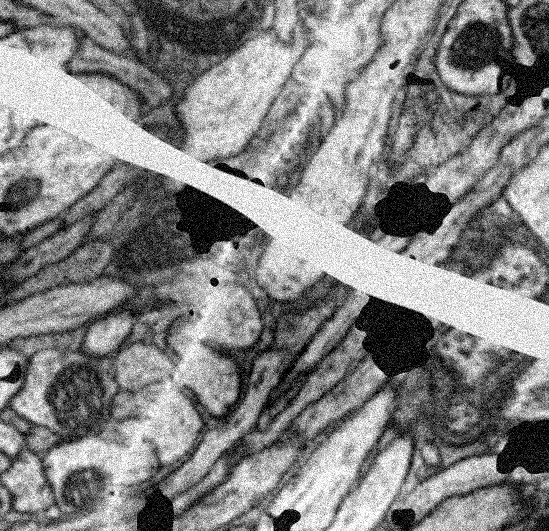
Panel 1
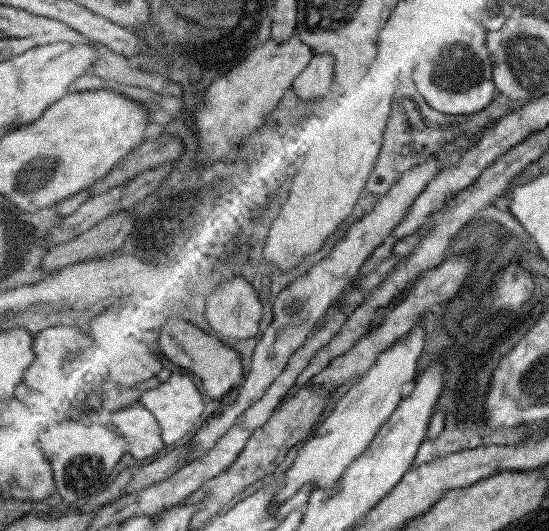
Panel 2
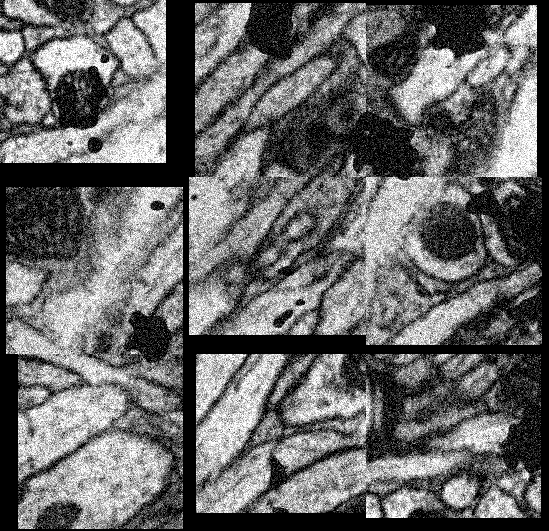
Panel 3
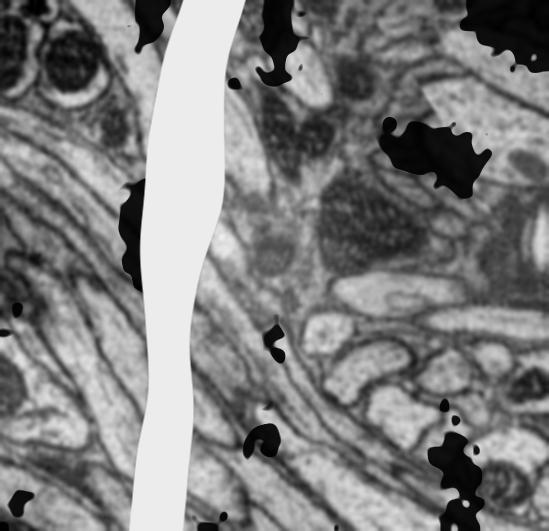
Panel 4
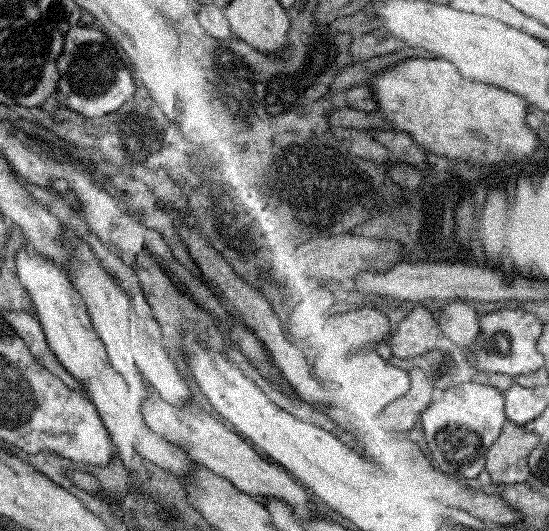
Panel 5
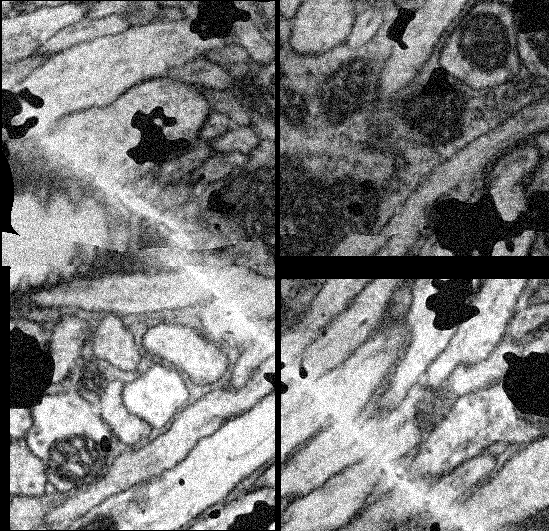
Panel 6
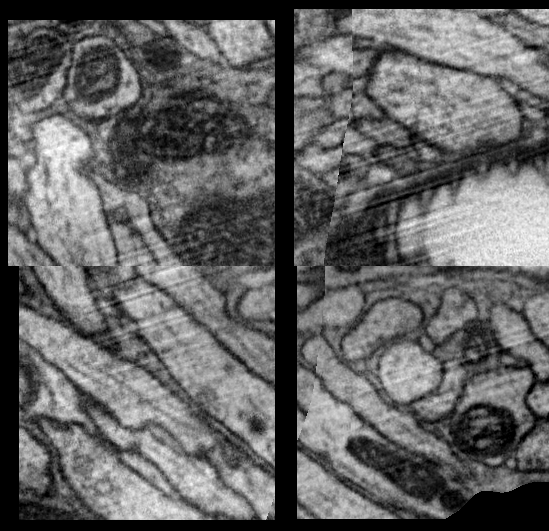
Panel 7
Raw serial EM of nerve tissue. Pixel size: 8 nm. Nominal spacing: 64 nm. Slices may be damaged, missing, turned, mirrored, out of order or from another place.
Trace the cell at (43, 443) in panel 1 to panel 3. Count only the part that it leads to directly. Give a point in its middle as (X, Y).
(33, 36)

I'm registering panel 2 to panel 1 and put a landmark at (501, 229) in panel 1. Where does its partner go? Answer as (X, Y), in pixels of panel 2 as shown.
(493, 236)

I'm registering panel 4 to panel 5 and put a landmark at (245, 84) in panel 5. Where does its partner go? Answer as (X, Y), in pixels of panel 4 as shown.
(283, 121)

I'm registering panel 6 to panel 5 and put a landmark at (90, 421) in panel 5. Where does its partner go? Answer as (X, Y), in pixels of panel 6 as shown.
(457, 419)

